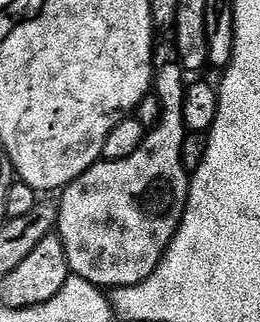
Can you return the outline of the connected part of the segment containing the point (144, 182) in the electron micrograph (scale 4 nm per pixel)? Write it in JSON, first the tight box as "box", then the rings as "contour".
{"box":[56,61,190,290],"contour":[[[171,61],[156,69],[153,93],[159,100],[160,114],[141,146],[125,159],[100,160],[62,189],[56,213],[57,234],[65,246],[66,260],[72,275],[85,278],[105,290],[140,284],[156,269],[167,252],[187,208],[190,175],[181,166],[180,148],[188,131],[184,126],[185,73]]]}

